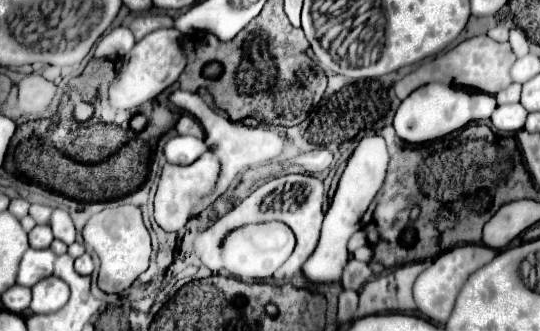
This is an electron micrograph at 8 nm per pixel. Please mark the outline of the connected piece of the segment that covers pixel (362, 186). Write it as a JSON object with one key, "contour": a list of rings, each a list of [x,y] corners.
{"contour":[[[365,136],[355,152],[351,154],[347,168],[339,180],[339,186],[335,190],[333,202],[325,214],[323,220],[323,230],[321,230],[321,240],[315,248],[315,252],[311,254],[311,258],[305,262],[303,266],[303,274],[311,280],[311,282],[337,282],[341,278],[341,268],[345,266],[345,260],[349,260],[349,252],[347,252],[347,240],[351,238],[353,232],[357,232],[361,228],[361,218],[367,212],[369,204],[373,202],[377,190],[383,184],[385,172],[387,172],[387,164],[389,164],[389,154],[387,154],[387,146],[385,140],[381,136]]]}

